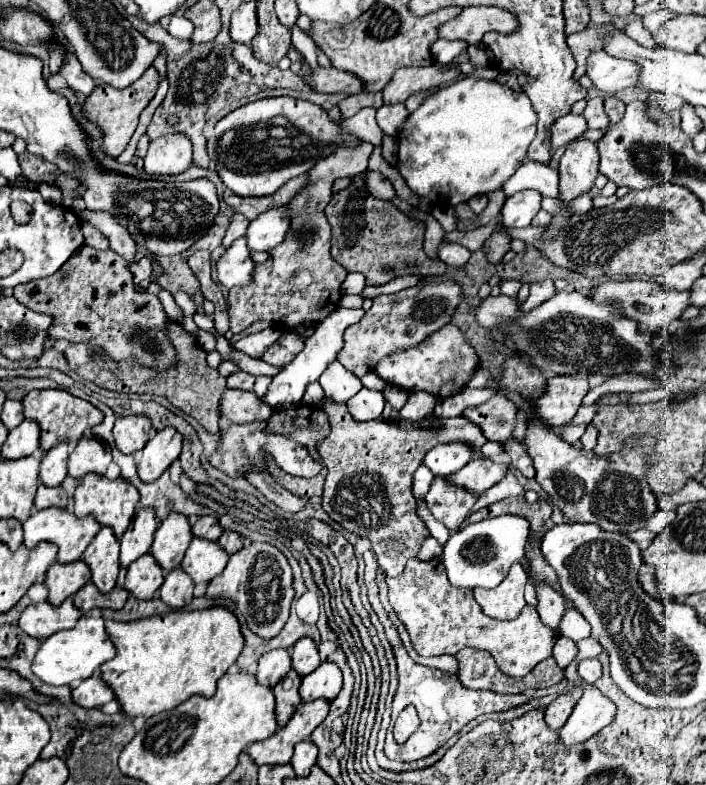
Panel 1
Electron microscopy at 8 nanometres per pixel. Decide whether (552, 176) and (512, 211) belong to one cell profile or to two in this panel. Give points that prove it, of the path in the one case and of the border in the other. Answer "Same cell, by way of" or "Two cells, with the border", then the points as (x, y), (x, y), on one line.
Two cells, with the border (507, 197), (511, 197), (514, 193), (519, 193), (526, 189), (535, 189), (542, 194), (543, 198)

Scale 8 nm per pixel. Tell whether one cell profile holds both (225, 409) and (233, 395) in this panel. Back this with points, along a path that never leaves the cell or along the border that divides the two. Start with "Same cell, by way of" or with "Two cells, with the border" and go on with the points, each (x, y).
Same cell, by way of (231, 402)

